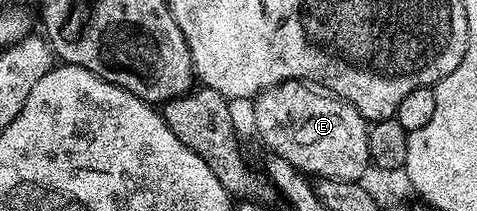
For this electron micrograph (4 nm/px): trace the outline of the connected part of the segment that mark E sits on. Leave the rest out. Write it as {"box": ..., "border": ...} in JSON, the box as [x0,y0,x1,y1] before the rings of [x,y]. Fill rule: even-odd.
{"box":[252,80,370,182],"border":[[[287,80],[261,92],[255,97],[252,106],[256,132],[272,156],[286,158],[286,162],[293,164],[297,172],[312,178],[338,178],[357,182],[365,179],[364,171],[370,168],[370,124],[362,118],[362,114],[358,114],[358,110],[354,110],[354,106],[339,96],[317,90],[303,80]]]}

